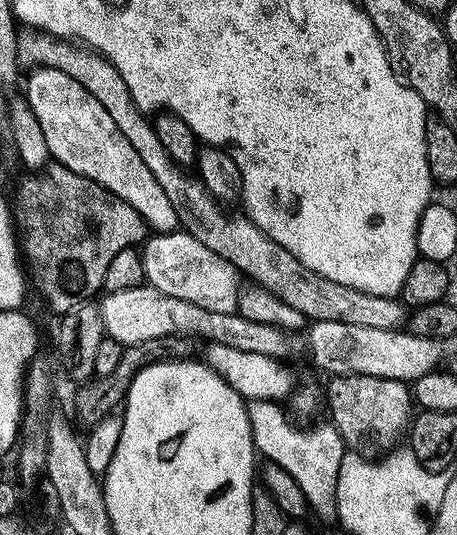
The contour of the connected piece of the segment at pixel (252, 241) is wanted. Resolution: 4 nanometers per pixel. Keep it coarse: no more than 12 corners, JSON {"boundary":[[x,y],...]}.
{"boundary":[[28,29],[21,68],[58,69],[114,117],[177,224],[308,321],[399,331],[391,295],[302,265],[187,179],[103,58]]}

